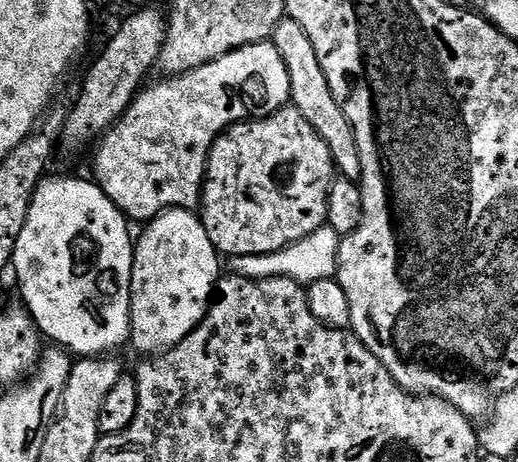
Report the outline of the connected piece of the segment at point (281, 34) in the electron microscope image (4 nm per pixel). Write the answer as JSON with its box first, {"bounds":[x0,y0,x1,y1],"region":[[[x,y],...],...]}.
{"bounds":[272,17,362,181],"region":[[[282,17],[274,24],[272,42],[280,53],[287,73],[287,81],[290,85],[289,98],[292,100],[293,107],[326,142],[330,155],[334,158],[335,168],[339,172],[342,171],[343,176],[351,176],[356,181],[361,180],[362,170],[354,131],[351,130],[350,122],[344,117],[340,105],[336,105],[332,93],[328,89],[328,81],[324,77],[324,71],[320,69],[316,49],[312,49],[312,41],[308,41],[308,33],[304,33],[304,29],[300,29],[300,25],[296,25],[296,21],[292,21],[289,17]]]}

